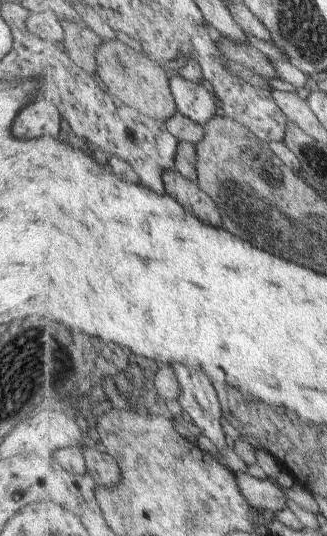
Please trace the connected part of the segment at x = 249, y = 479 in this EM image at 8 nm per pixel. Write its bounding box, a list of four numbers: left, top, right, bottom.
[236,470,287,515]

